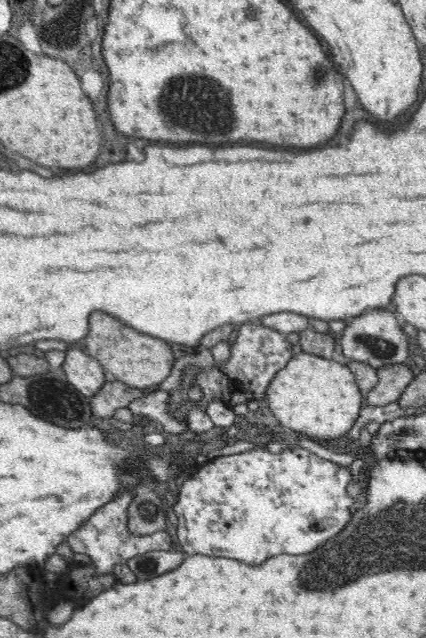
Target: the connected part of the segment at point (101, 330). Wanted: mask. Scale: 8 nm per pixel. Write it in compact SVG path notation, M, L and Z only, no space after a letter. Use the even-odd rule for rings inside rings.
M94 312L88 316L88 336L86 336L86 348L88 354L94 356L104 370L112 372L116 376L118 382L122 382L128 388L136 388L136 390L150 390L150 388L158 388L162 382L166 382L172 374L174 368L174 354L172 354L172 346L142 334L138 330L134 330L132 326L128 326L126 322L110 316L110 314L100 314Z

